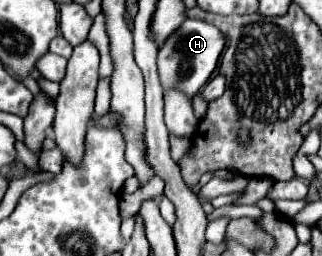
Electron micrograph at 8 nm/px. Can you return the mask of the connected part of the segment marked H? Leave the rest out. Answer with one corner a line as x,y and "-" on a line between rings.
199,19
183,21
183,25
165,39
165,43
159,47
157,53
157,71
163,93
175,89
185,93
189,99
193,99
215,71
223,47
225,47
223,33
215,25

